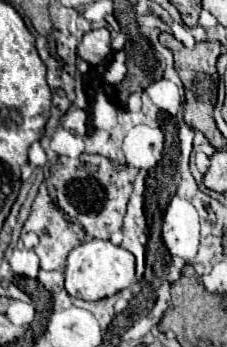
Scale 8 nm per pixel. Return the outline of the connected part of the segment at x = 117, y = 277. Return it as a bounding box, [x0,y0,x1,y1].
[66,240,134,300]

